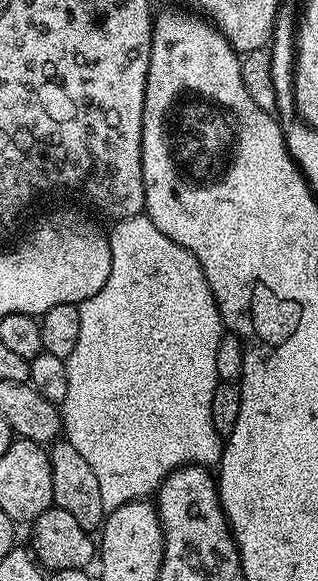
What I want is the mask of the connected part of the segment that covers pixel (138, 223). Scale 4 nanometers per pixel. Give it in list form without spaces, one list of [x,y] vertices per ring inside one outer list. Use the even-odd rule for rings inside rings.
[[[145,215],[124,217],[116,220],[109,229],[111,242],[111,266],[109,279],[105,279],[105,287],[97,291],[89,299],[85,299],[79,306],[81,315],[81,332],[77,344],[73,347],[73,355],[65,360],[69,375],[69,391],[65,395],[61,406],[61,429],[65,440],[77,447],[81,454],[93,467],[93,475],[97,475],[97,483],[101,490],[101,507],[110,511],[117,507],[125,507],[130,501],[141,501],[150,498],[158,490],[160,483],[166,479],[174,469],[182,465],[201,465],[204,467],[218,466],[223,458],[224,438],[219,436],[217,427],[213,427],[213,391],[219,386],[217,373],[217,347],[225,334],[225,326],[219,308],[215,302],[213,291],[201,271],[201,263],[181,243],[173,243],[165,231],[157,231],[157,223],[153,223]]]

